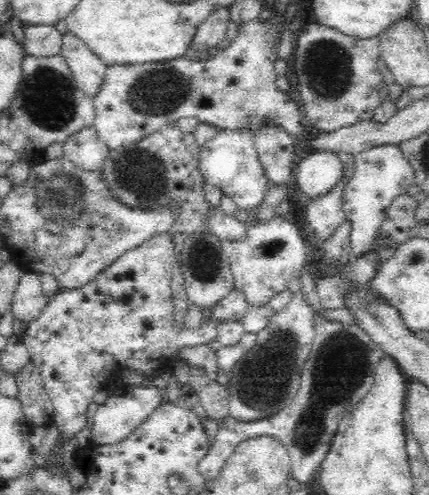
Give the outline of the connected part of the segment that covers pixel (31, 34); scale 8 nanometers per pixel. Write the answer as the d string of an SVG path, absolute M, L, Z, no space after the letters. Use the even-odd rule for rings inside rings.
M23 23L21 27L23 48L27 56L44 57L59 55L61 34L54 25Z

